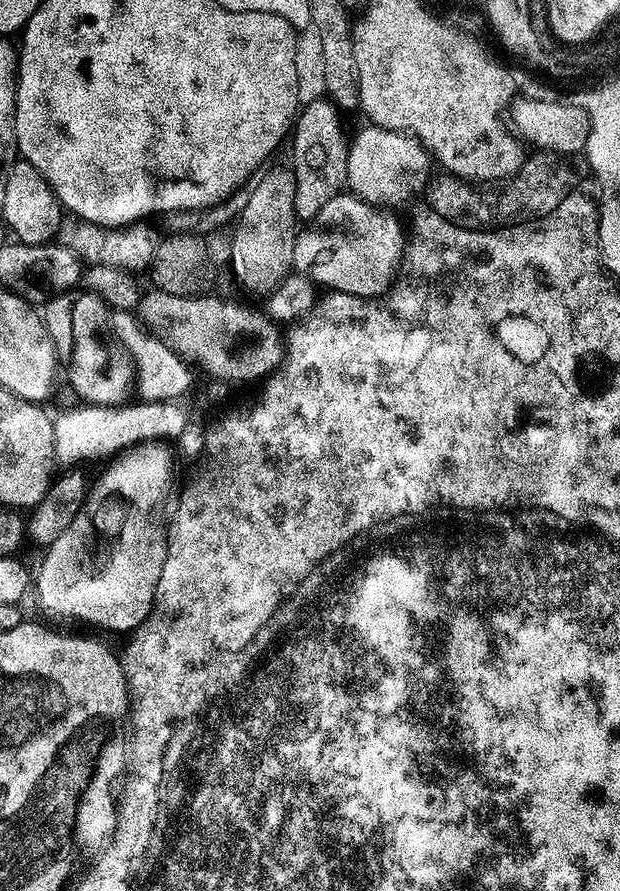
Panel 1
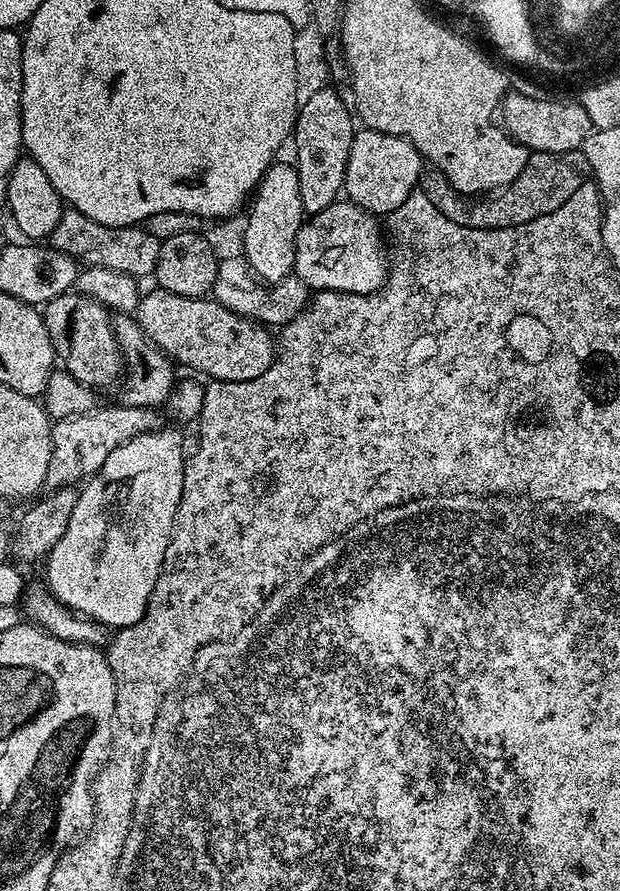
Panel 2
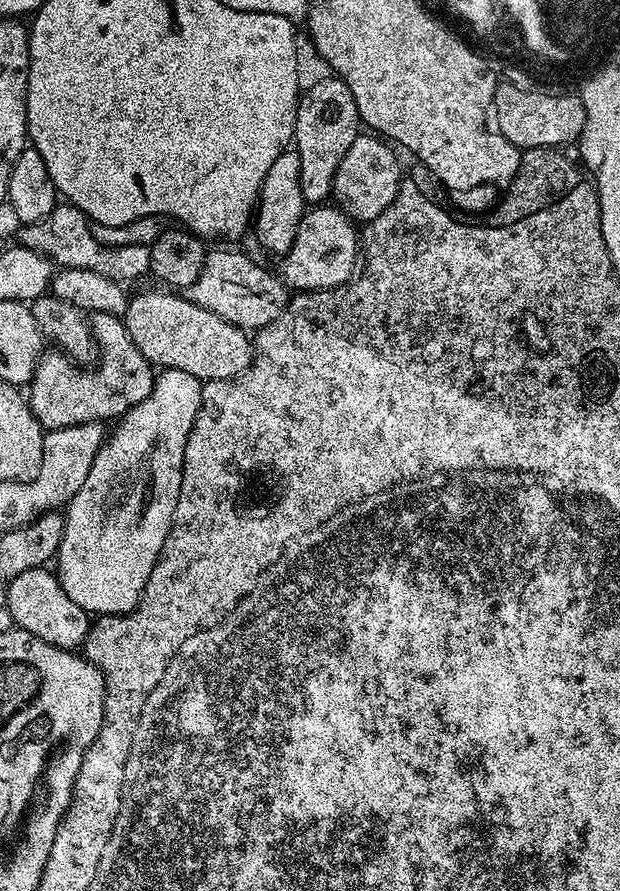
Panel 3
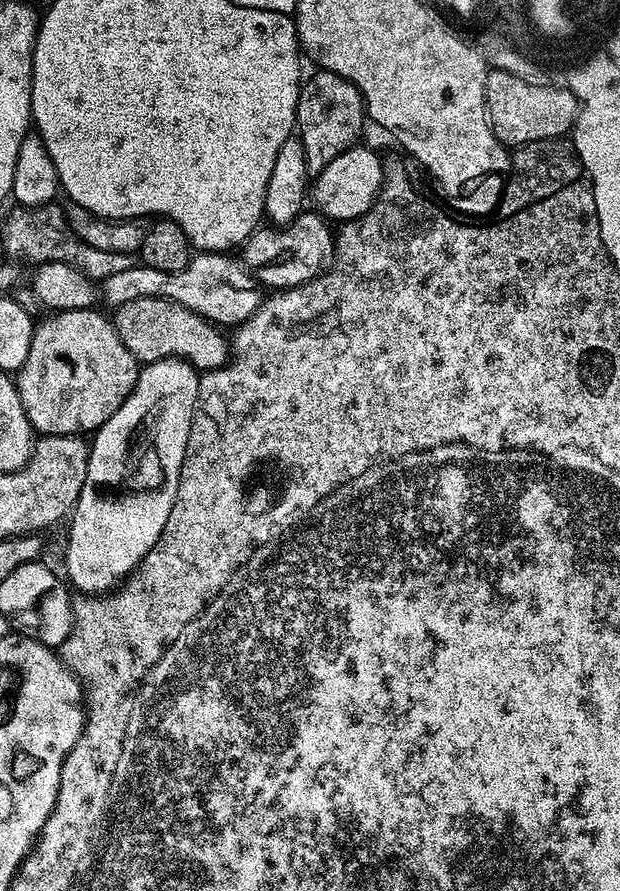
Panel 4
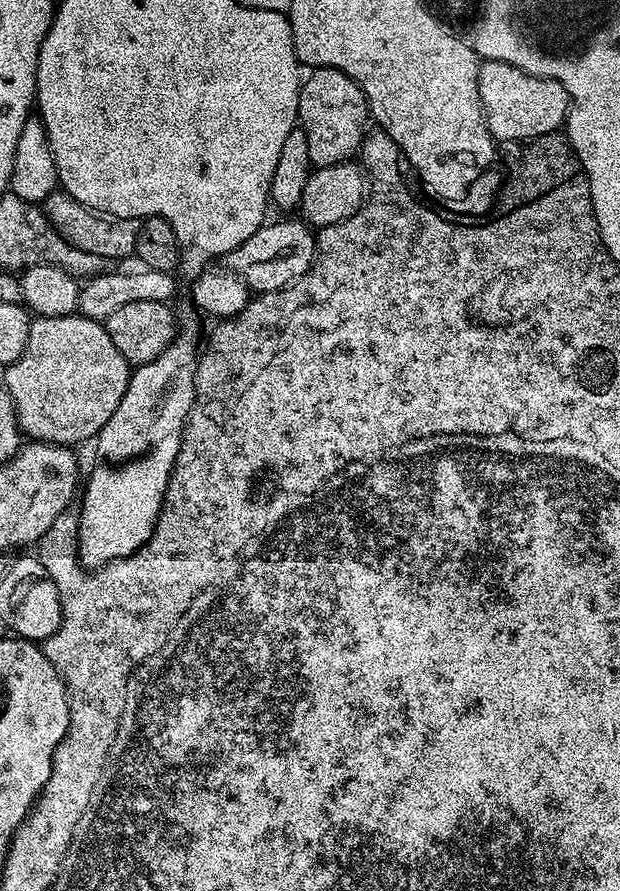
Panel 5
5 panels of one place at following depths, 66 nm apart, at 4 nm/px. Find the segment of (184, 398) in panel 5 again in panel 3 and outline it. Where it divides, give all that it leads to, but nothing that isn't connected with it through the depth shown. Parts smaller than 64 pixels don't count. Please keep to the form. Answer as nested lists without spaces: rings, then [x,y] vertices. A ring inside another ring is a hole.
[[[163,369],[156,377],[152,393],[119,417],[117,428],[113,432],[111,429],[98,450],[94,466],[90,466],[90,474],[86,474],[86,482],[82,482],[82,490],[78,490],[66,505],[64,533],[56,552],[54,571],[62,590],[78,602],[83,612],[97,617],[123,616],[140,607],[140,595],[164,551],[168,531],[172,529],[174,510],[184,481],[184,451],[200,409],[203,389],[204,384],[194,378],[194,374]]]

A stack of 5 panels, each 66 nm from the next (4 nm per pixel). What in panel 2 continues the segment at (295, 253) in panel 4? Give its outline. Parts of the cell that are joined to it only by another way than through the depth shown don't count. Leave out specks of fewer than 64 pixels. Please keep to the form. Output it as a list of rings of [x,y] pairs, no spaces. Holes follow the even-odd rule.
[[[347,198],[337,199],[336,203],[326,206],[326,210],[315,213],[305,219],[300,226],[300,234],[296,238],[296,267],[295,275],[299,276],[303,284],[309,289],[322,292],[353,292],[369,296],[377,292],[384,285],[390,267],[386,259],[386,240],[380,237],[382,224],[372,213],[359,208]]]

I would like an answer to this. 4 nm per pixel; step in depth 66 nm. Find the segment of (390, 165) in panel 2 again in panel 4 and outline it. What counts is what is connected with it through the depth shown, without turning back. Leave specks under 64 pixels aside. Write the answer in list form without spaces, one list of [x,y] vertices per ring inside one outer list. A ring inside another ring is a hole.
[[[353,146],[346,149],[338,158],[334,158],[334,162],[330,162],[330,166],[326,166],[326,170],[320,172],[315,177],[314,183],[310,188],[310,200],[315,211],[329,221],[344,220],[340,222],[351,222],[359,220],[370,211],[376,204],[381,189],[384,187],[384,160],[372,148],[360,148],[361,146]]]

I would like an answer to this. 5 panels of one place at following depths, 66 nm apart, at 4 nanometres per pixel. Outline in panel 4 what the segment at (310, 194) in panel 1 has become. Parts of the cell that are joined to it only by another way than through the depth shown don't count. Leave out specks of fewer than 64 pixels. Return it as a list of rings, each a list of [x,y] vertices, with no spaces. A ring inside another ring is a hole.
[[[316,70],[303,81],[296,107],[298,139],[306,150],[309,177],[315,178],[346,149],[353,147],[366,125],[366,105],[360,91],[346,78],[333,72]]]

